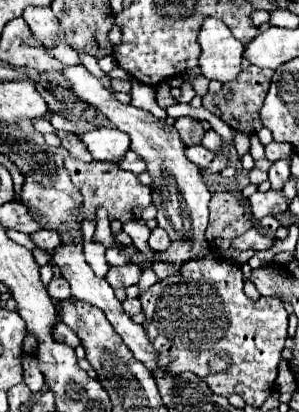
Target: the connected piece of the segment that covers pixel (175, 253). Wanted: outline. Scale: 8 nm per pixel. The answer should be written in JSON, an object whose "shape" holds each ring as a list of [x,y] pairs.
{"shape":[[[72,65],[64,67],[62,75],[68,79],[70,89],[74,91],[78,99],[88,103],[90,107],[102,111],[114,127],[120,131],[128,131],[132,143],[130,149],[146,161],[146,171],[152,177],[152,203],[158,209],[158,225],[168,231],[172,245],[170,249],[164,251],[164,255],[154,255],[156,261],[166,261],[166,263],[184,263],[190,261],[194,255],[202,255],[204,249],[208,247],[204,229],[208,225],[208,203],[210,203],[210,191],[200,175],[200,169],[194,167],[192,161],[186,159],[184,155],[184,143],[180,141],[178,133],[174,127],[166,125],[166,121],[156,119],[150,111],[138,109],[134,105],[124,105],[114,99],[110,89],[106,89],[86,67],[82,65]]]}

